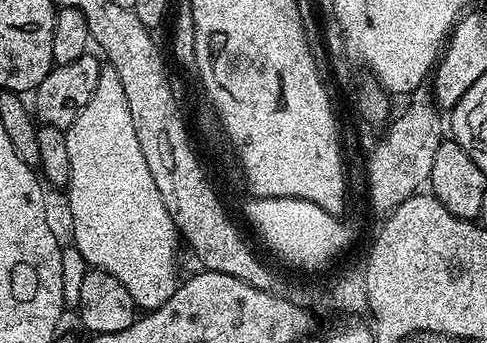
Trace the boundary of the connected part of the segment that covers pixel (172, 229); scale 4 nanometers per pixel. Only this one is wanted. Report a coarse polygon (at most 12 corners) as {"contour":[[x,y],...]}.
{"contour":[[116,71],[66,129],[72,239],[150,312],[178,232]]}

